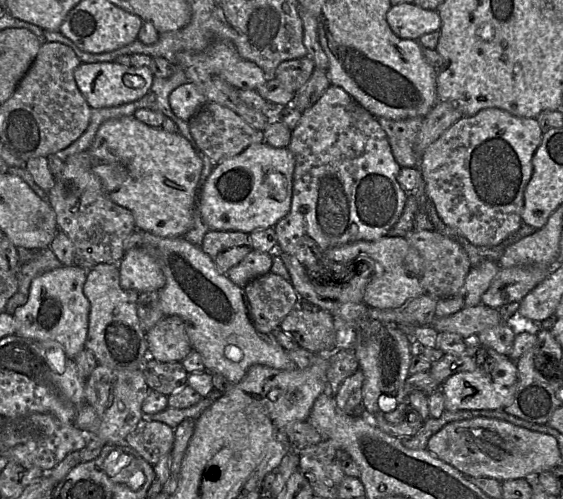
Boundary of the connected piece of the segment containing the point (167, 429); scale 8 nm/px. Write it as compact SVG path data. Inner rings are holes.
M141 420L127 435L125 444L132 447L149 464L154 466L174 445L174 429L165 423Z

